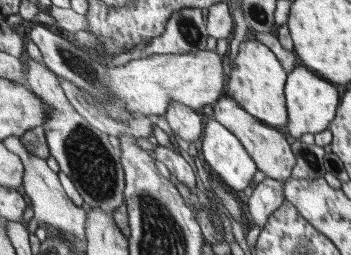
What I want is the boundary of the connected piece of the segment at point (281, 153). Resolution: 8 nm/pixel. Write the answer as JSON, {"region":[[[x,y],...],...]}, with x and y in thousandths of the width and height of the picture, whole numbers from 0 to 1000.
{"region":[[[635,376],[624,396],[615,396],[607,416],[610,463],[644,494],[661,525],[695,565],[695,580],[709,596],[709,608],[729,631],[735,659],[758,690],[783,698],[795,710],[829,706],[835,659],[846,639],[843,600],[829,573],[832,545],[823,533],[809,533],[803,518],[783,510],[778,494],[764,490],[749,471],[729,463],[712,447],[689,412],[661,380]]]}

